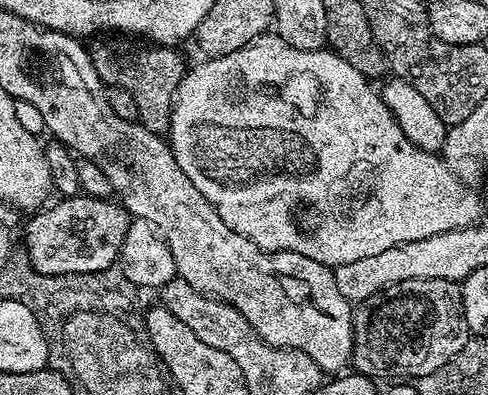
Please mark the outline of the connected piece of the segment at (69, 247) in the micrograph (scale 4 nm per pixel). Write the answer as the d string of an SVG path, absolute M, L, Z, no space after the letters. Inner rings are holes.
M84 194L66 196L56 201L58 204L50 203L40 210L34 211L23 224L23 248L27 262L39 274L50 272L68 272L74 269L85 271L85 269L102 268L113 259L113 254L118 246L123 246L127 238L127 230L131 223L131 217L120 203L91 198Z

